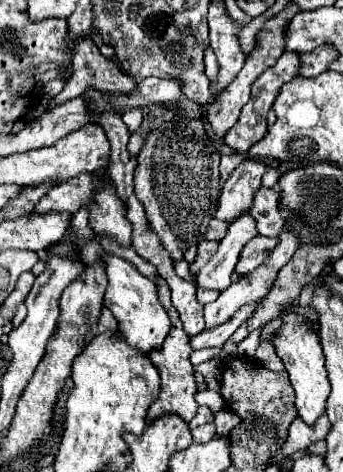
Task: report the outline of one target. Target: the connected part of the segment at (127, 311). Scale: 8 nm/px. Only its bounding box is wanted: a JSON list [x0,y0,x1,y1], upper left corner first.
[52,239,170,353]

